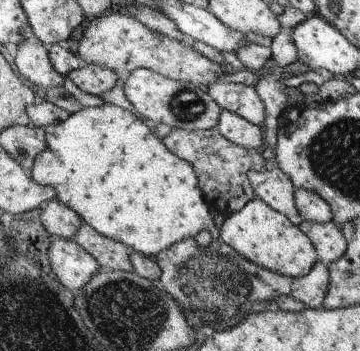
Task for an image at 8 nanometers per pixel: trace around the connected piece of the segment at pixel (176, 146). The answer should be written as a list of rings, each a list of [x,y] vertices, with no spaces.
[[[172,129],[170,135],[162,139],[165,147],[187,160],[195,168],[198,175],[199,187],[204,193],[206,202],[215,212],[221,212],[224,216],[232,212],[238,212],[250,199],[255,197],[254,189],[248,178],[248,171],[265,170],[266,159],[256,149],[244,148],[224,138],[219,130],[184,130]]]

